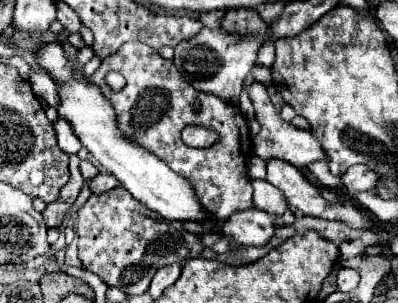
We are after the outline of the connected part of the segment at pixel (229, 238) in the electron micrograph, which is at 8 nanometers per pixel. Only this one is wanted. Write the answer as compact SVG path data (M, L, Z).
M253 208L249 212L237 212L233 220L222 224L222 230L224 236L211 247L218 254L229 252L233 243L265 246L275 234L275 222L271 214Z

